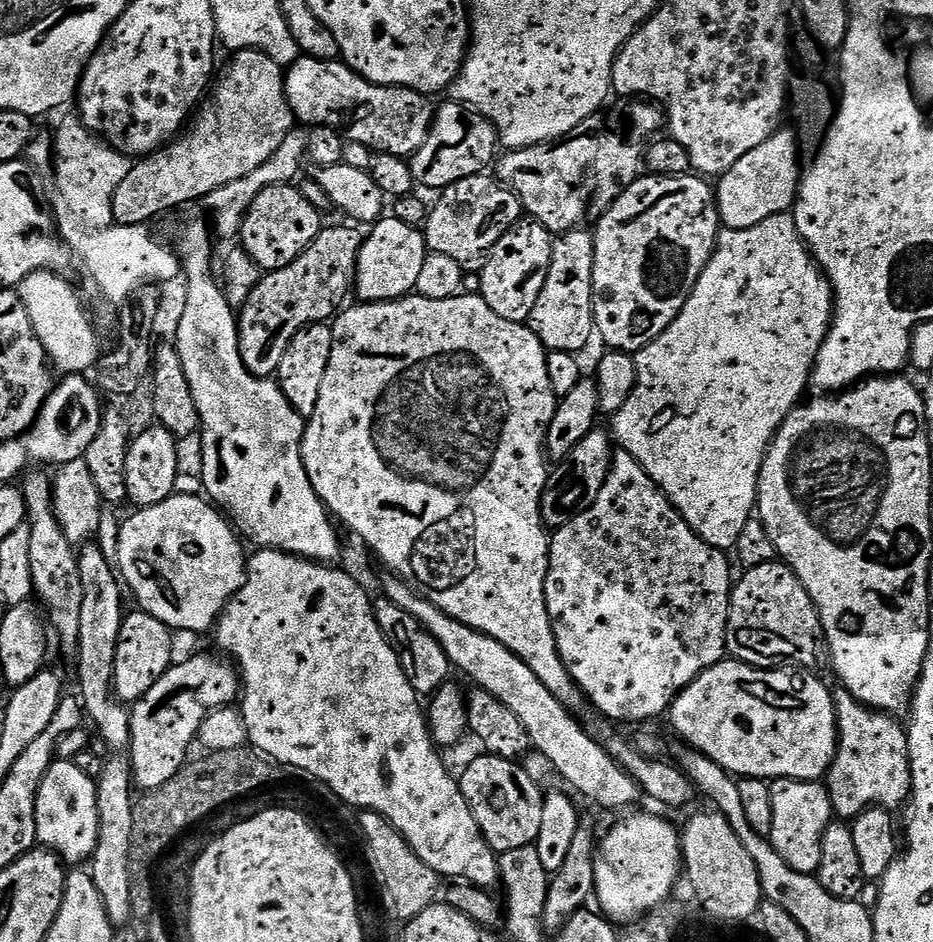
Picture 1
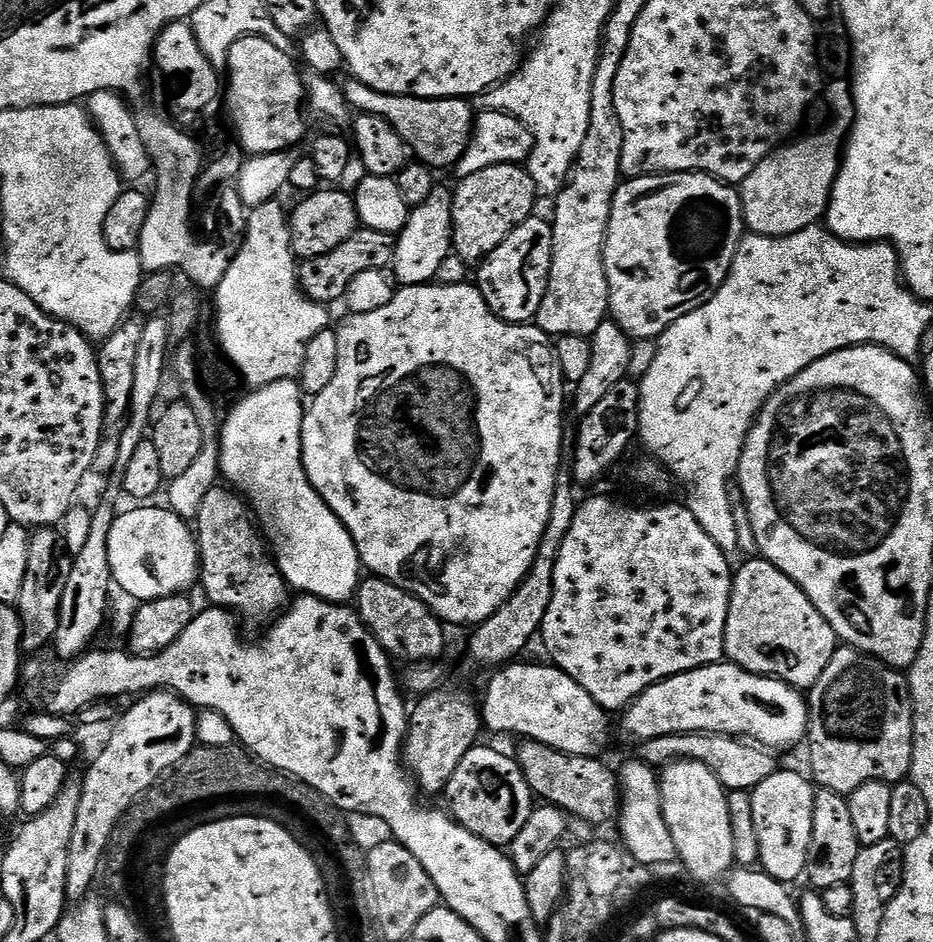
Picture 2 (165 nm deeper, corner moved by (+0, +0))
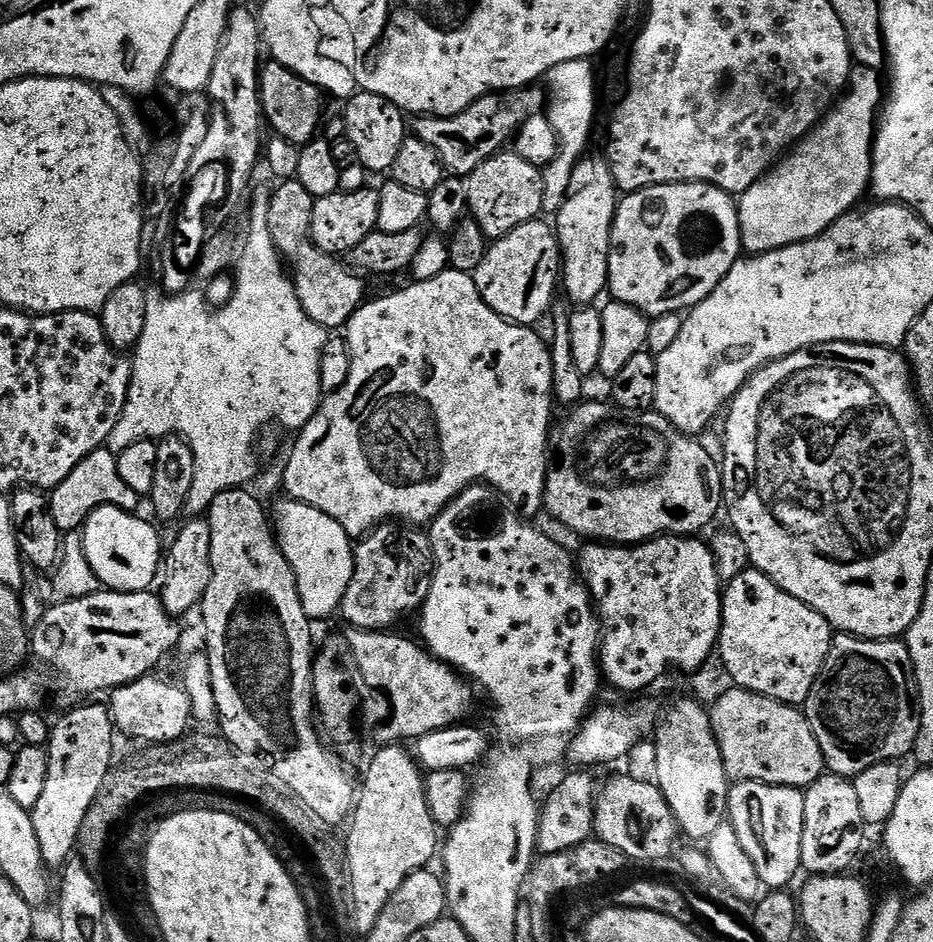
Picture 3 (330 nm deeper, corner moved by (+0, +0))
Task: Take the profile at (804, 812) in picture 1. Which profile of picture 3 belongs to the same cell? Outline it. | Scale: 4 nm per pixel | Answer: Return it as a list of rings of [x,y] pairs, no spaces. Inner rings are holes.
[[[753,780],[733,783],[728,790],[728,819],[745,841],[755,838],[764,852],[750,851],[750,862],[758,870],[758,878],[765,889],[784,890],[801,871],[802,826],[806,818],[804,792],[799,788],[787,788],[777,784],[759,784]]]

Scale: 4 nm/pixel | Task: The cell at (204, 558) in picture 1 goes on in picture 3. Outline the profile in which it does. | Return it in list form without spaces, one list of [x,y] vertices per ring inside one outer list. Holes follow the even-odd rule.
[[[102,505],[101,508],[94,509],[88,516],[82,527],[82,537],[84,539],[84,554],[89,560],[94,574],[105,589],[113,592],[143,592],[151,589],[152,579],[157,579],[162,568],[162,544],[160,548],[160,536],[156,533],[155,523],[147,524],[144,520],[139,520],[139,515],[131,512],[124,512],[113,505]]]

